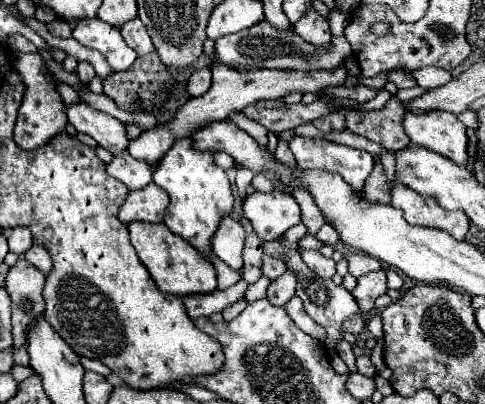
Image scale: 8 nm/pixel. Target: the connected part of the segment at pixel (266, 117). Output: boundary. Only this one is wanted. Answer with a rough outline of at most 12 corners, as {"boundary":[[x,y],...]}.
{"boundary":[[259,100],[243,114],[279,134],[333,112],[323,100]]}

